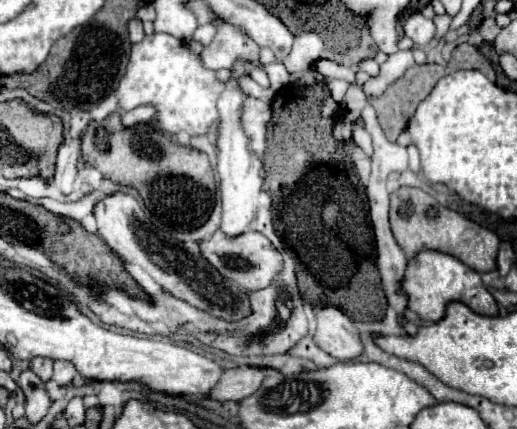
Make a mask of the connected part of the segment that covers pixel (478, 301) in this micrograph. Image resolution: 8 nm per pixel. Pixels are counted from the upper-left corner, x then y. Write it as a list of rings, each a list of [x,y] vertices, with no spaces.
[[[424,250],[414,260],[410,260],[408,272],[404,274],[402,288],[410,298],[408,308],[412,312],[416,312],[422,320],[428,320],[428,322],[440,322],[444,318],[446,306],[450,302],[462,302],[476,314],[498,316],[498,304],[492,298],[492,294],[486,290],[486,286],[482,284],[480,276],[472,268],[468,268],[460,260],[456,260],[454,256],[448,256],[442,252]]]

